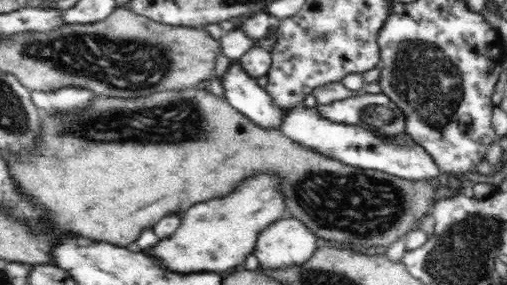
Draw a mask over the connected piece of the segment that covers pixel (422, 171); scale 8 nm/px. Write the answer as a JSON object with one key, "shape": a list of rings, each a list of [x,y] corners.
{"shape":[[[302,104],[287,109],[287,116],[283,120],[281,130],[285,136],[295,140],[297,144],[313,146],[319,152],[329,154],[329,156],[333,156],[333,158],[349,164],[349,166],[381,170],[381,172],[387,172],[391,176],[397,176],[403,180],[413,180],[413,182],[417,182],[417,180],[439,180],[444,177],[425,148],[413,142],[409,136],[397,138],[395,142],[389,138],[377,138],[372,132],[363,130],[355,124],[333,124],[333,122],[321,118],[314,108]]]}

